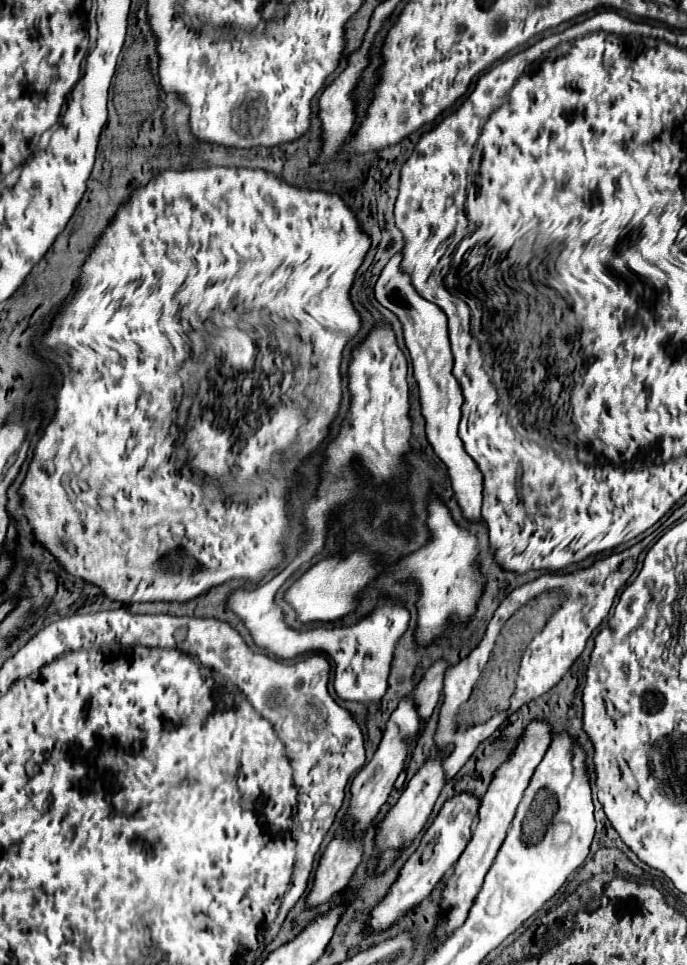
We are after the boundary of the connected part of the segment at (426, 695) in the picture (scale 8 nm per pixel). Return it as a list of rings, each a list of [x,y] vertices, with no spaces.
[[[437,659],[423,675],[421,683],[415,689],[415,699],[419,701],[419,711],[421,711],[421,719],[429,719],[439,695],[443,691],[443,673],[449,667],[449,663],[445,659]]]

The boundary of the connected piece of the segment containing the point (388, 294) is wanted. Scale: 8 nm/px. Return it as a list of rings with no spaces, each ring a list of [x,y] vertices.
[[[401,251],[389,259],[383,267],[377,283],[375,283],[375,299],[393,311],[403,327],[405,347],[409,349],[409,357],[413,363],[415,379],[419,385],[419,401],[423,407],[423,417],[427,421],[425,431],[427,439],[433,445],[437,457],[447,465],[451,487],[455,499],[463,511],[463,517],[471,523],[483,523],[481,503],[483,503],[483,475],[477,469],[477,463],[463,449],[463,441],[457,435],[457,427],[461,421],[461,405],[463,395],[457,379],[453,377],[453,353],[447,337],[447,317],[445,313],[431,301],[423,299],[409,281],[409,275],[401,269]]]

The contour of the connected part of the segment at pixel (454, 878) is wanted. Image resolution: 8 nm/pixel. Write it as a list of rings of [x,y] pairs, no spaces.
[[[533,721],[521,735],[521,741],[515,749],[515,755],[511,755],[509,761],[505,761],[499,769],[497,775],[493,779],[493,783],[489,785],[489,791],[485,795],[485,799],[481,799],[481,807],[479,807],[479,823],[473,829],[473,837],[467,845],[467,849],[463,851],[463,855],[459,857],[459,861],[455,863],[455,871],[449,877],[449,883],[445,887],[445,903],[443,907],[449,907],[449,915],[445,915],[445,921],[439,925],[437,937],[439,941],[445,941],[447,935],[457,929],[461,923],[465,923],[465,915],[469,913],[469,907],[473,905],[473,899],[477,897],[477,891],[481,889],[483,877],[487,875],[489,867],[493,865],[493,859],[507,835],[509,823],[513,821],[515,809],[523,797],[525,787],[529,785],[529,779],[535,771],[535,767],[541,763],[549,743],[551,743],[551,727],[543,721]]]

